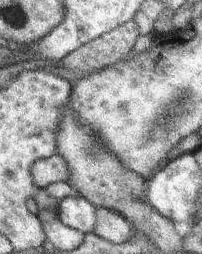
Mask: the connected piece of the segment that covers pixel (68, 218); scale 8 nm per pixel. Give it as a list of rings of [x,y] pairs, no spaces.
[[[81,196],[64,197],[58,205],[57,216],[67,227],[79,230],[83,235],[92,233],[97,208]]]

